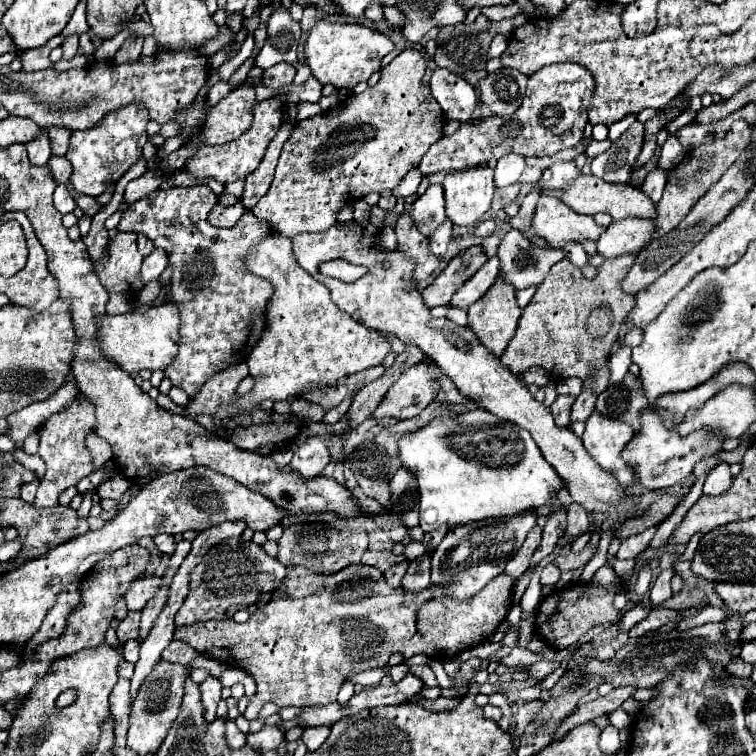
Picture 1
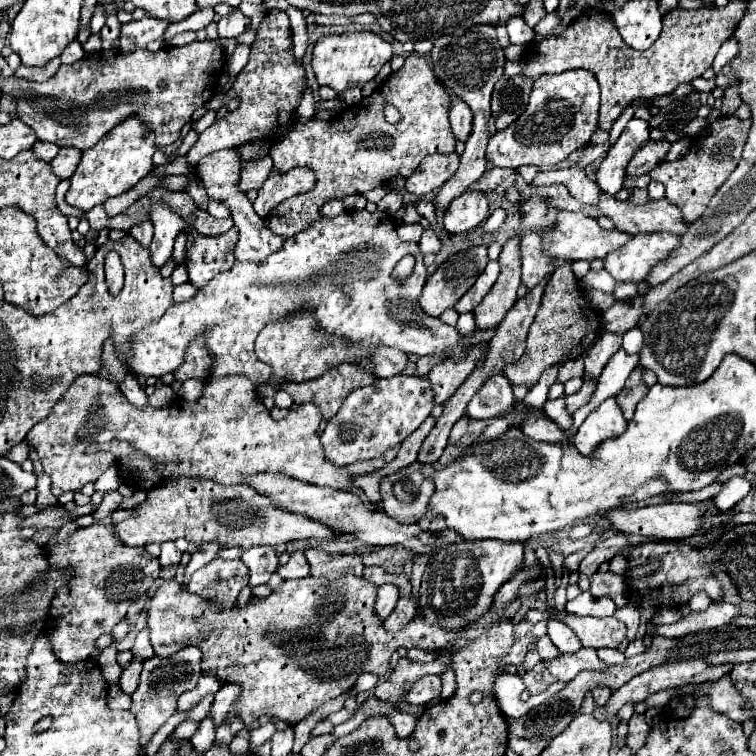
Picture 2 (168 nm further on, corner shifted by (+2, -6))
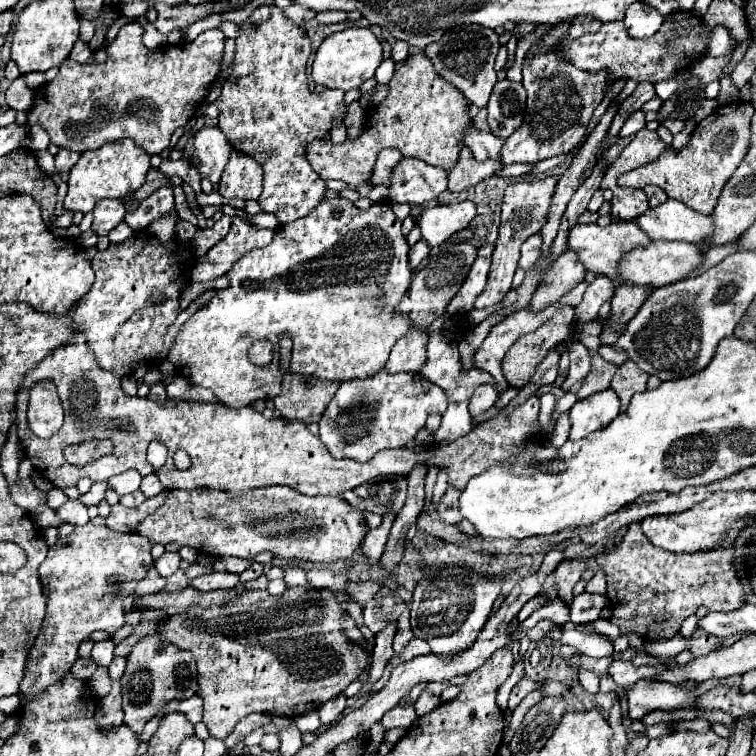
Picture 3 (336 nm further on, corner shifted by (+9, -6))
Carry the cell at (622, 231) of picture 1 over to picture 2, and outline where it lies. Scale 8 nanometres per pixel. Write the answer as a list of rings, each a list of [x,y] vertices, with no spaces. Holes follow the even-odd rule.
[[[638,233],[622,247],[604,257],[604,269],[616,281],[642,283],[656,261],[662,261],[678,245],[678,235],[670,233]]]

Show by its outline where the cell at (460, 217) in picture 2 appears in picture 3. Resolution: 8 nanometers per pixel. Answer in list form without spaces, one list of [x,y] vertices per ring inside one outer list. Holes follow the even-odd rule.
[[[461,201],[455,205],[435,205],[419,215],[419,229],[429,247],[437,247],[451,235],[463,231],[475,217],[475,203]]]

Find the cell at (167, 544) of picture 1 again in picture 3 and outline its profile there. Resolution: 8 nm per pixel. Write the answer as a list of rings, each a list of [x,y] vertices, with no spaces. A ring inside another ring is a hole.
[[[165,551],[163,557],[159,561],[155,561],[155,569],[159,571],[159,575],[163,577],[171,577],[177,569],[179,569],[179,553],[171,553],[171,551]]]

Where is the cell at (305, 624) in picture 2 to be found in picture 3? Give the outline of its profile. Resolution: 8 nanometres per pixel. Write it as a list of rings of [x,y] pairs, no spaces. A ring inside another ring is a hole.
[[[289,587],[283,597],[273,597],[267,591],[243,591],[223,607],[189,607],[189,611],[173,615],[169,621],[161,623],[159,635],[179,649],[193,653],[199,671],[197,693],[205,703],[203,723],[211,737],[225,739],[249,713],[303,715],[333,699],[333,695],[341,693],[359,677],[367,661],[363,661],[363,649],[357,643],[345,643],[341,615],[343,609],[329,589],[307,591],[303,587]]]

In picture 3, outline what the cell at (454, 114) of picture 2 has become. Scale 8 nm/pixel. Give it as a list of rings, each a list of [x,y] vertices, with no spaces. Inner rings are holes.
[[[469,127],[465,131],[465,145],[473,151],[477,161],[487,161],[487,159],[501,157],[501,149],[505,145],[505,139],[497,137],[493,133],[485,133],[475,127]]]

